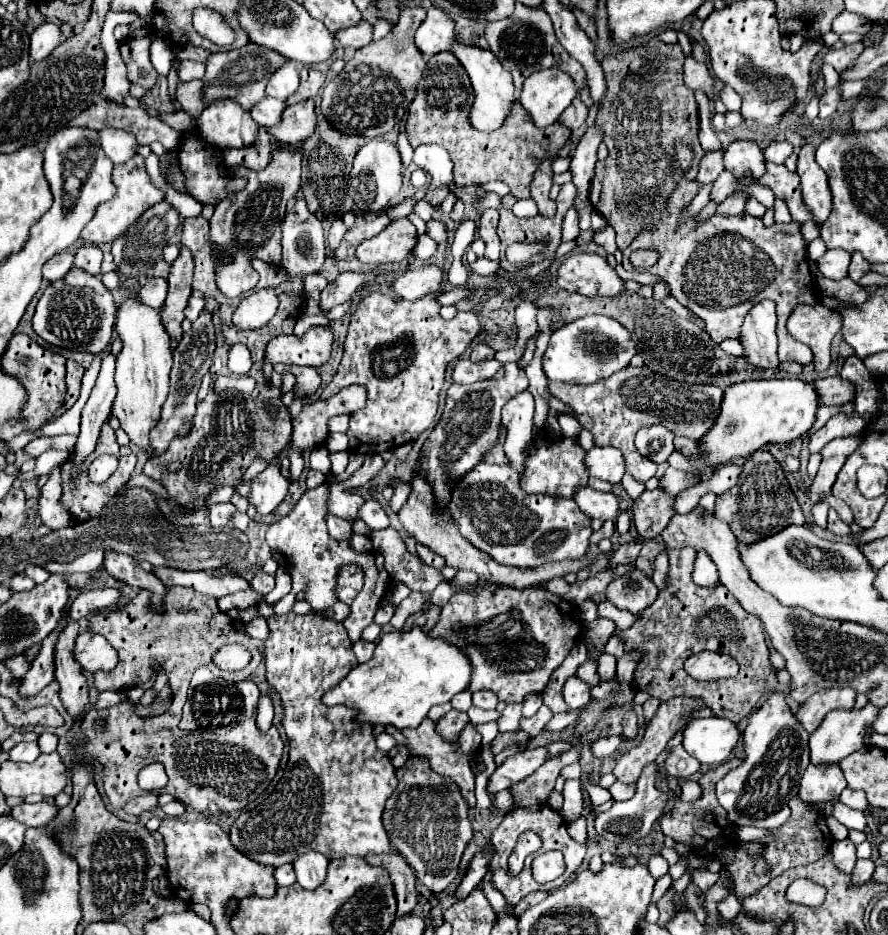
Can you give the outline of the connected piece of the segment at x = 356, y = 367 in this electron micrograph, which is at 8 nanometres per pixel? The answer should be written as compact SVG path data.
M371 292L353 312L339 370L335 380L321 392L321 398L325 400L349 384L367 388L365 408L351 414L347 430L351 452L375 454L393 450L395 446L415 442L433 424L445 368L465 352L467 344L479 332L475 312L459 312L463 314L463 321L459 323L459 314L453 320L443 320L439 310L441 304L435 294L411 302Z

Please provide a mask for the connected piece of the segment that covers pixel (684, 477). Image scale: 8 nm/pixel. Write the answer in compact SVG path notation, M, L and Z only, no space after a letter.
M669 467L659 480L659 488L676 497L680 492L698 483L698 477L684 471Z

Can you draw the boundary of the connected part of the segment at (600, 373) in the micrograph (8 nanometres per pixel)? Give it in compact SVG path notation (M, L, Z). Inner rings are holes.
M585 316L557 328L549 346L543 354L543 372L549 380L559 380L567 384L595 384L623 370L635 356L635 344L629 332L615 320L607 316Z

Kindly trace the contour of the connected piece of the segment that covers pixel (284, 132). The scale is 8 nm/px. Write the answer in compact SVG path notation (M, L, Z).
M313 100L299 102L295 106L287 106L283 112L283 118L277 126L267 128L271 140L281 142L305 142L317 128L317 114Z

